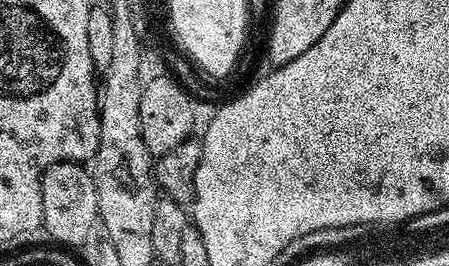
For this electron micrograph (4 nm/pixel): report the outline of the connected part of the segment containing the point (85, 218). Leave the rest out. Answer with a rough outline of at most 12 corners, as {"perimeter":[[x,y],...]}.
{"perimeter":[[52,164],[41,175],[43,232],[76,250],[99,224],[92,171]]}

